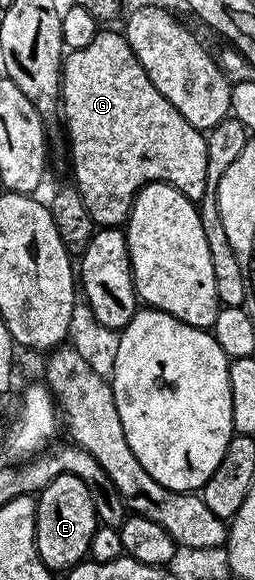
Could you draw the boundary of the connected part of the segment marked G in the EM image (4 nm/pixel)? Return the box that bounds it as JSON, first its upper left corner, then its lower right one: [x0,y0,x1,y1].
[61,30,210,228]

